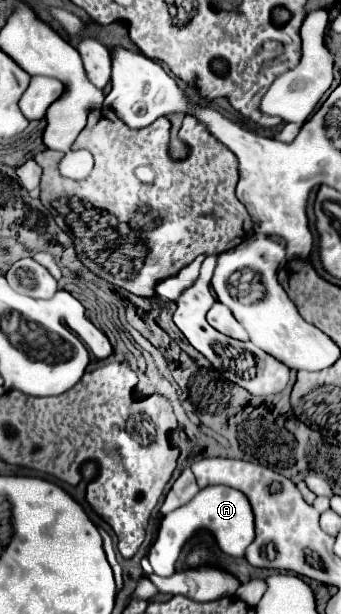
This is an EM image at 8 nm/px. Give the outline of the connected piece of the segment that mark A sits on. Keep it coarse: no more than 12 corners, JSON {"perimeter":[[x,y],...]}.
{"perimeter":[[207,486],[161,520],[149,550],[171,576],[181,548],[209,530],[221,552],[243,556],[255,538],[247,496]]}

